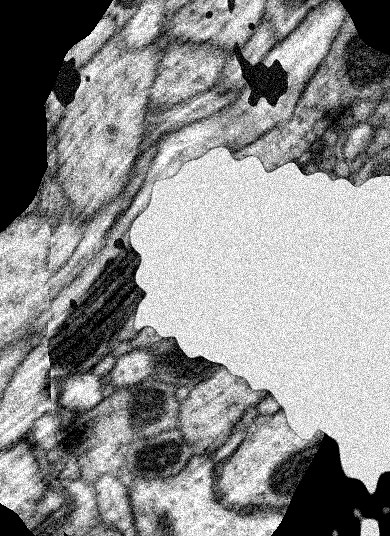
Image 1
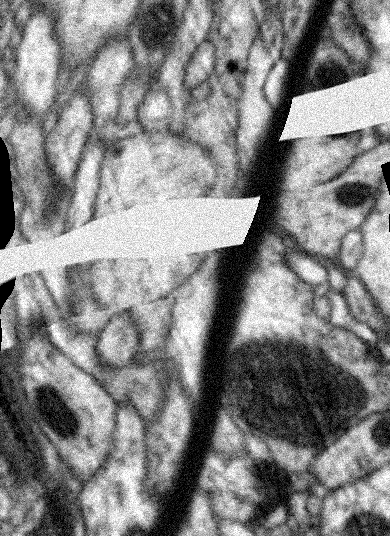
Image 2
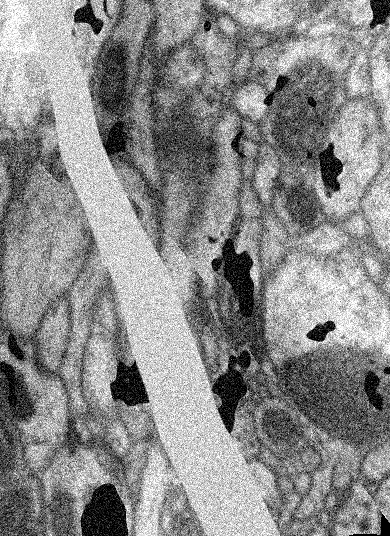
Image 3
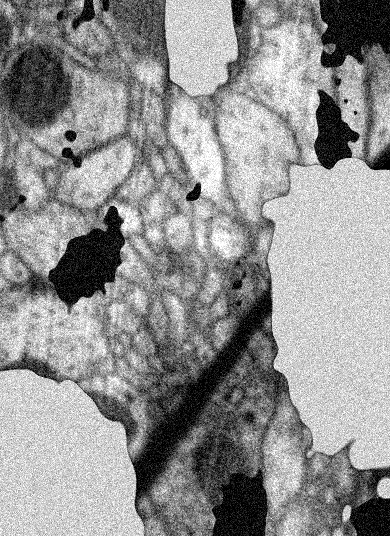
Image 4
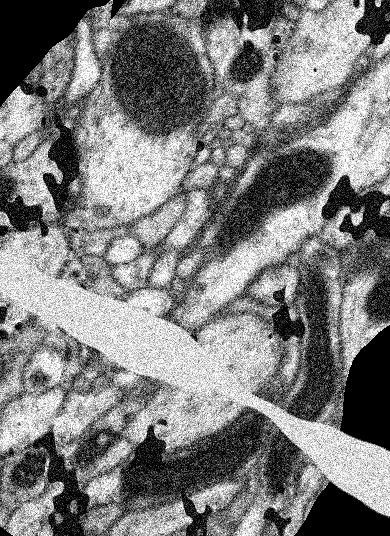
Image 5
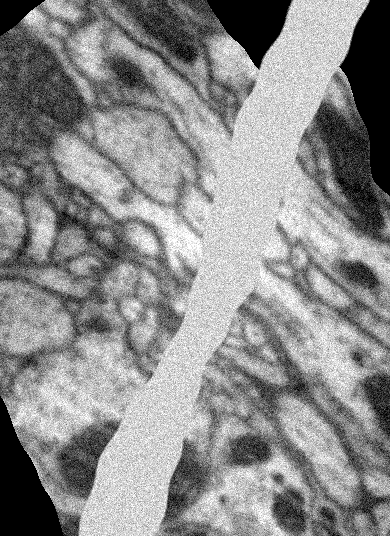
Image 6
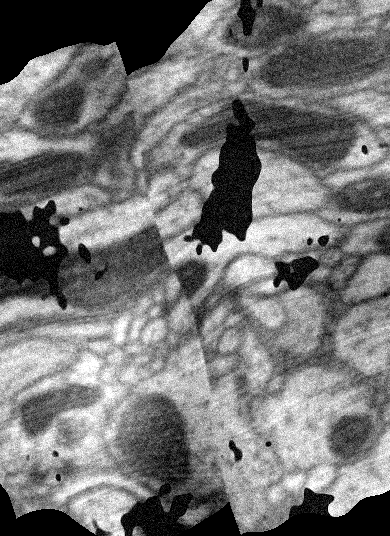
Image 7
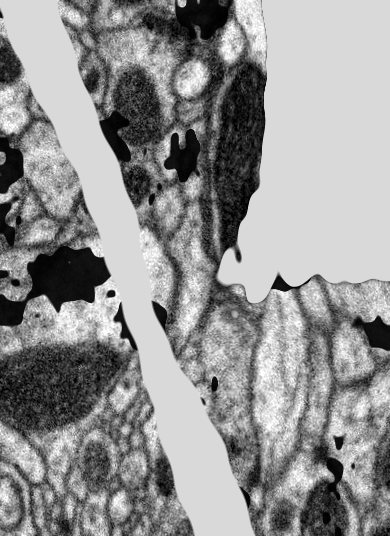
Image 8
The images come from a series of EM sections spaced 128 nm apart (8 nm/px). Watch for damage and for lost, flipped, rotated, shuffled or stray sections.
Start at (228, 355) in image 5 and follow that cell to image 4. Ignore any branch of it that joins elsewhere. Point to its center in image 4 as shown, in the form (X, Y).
(263, 165)

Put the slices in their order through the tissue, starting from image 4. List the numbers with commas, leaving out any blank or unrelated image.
4, 6, 7, 5, 2, 3, 8, 1

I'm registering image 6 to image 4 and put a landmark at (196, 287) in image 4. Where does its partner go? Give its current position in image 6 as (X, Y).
(162, 283)

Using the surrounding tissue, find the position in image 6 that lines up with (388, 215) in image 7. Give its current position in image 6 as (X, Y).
(50, 121)

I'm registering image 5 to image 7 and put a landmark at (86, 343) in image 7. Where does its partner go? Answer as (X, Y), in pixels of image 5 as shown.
(253, 123)

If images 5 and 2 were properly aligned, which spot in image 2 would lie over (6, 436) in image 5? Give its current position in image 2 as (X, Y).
(276, 10)

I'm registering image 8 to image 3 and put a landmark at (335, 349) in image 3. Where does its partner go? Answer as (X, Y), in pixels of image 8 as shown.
(57, 344)

